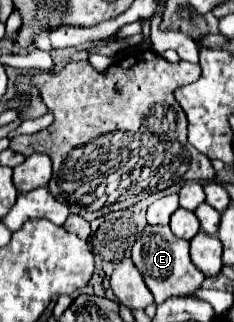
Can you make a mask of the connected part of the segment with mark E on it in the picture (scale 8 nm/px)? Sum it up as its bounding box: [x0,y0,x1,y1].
[132,225,204,305]

